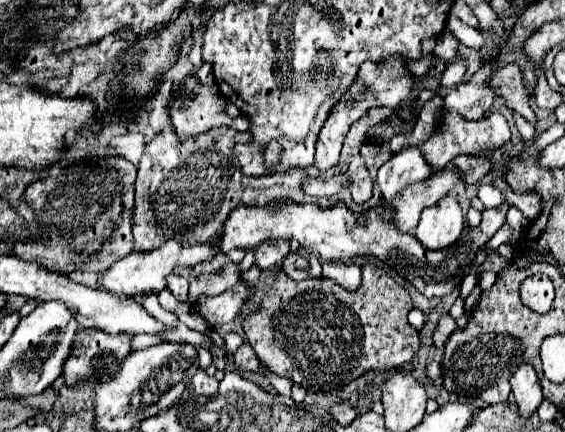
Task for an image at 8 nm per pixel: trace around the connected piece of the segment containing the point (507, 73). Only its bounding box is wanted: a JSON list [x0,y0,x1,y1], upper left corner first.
[491,66,539,126]

